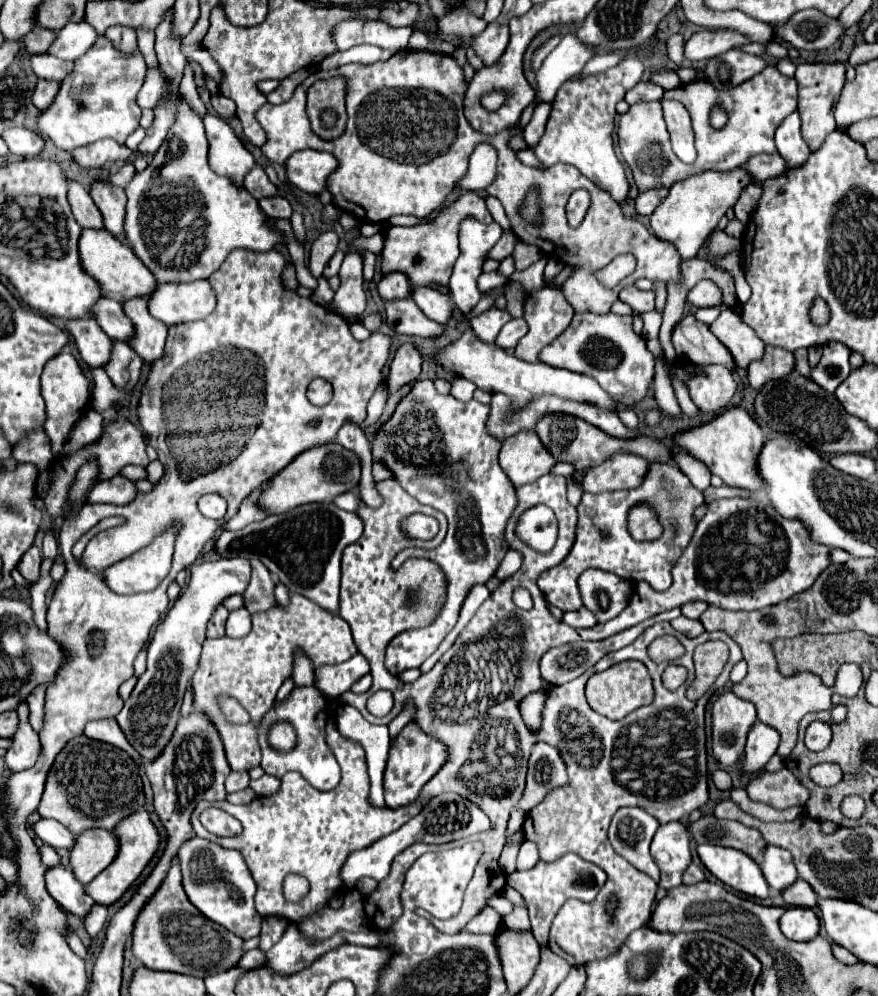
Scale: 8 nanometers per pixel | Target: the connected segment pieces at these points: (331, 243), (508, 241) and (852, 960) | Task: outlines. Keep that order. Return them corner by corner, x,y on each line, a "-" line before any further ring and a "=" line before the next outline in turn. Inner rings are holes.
328,230
328,232
322,232
314,244
312,244
312,250
310,250
310,272
314,278
320,278
328,260
334,256
334,252
338,250
338,234
334,230
=
502,232
502,238
496,242
496,246
490,250
488,258
496,258
496,260
504,260
506,256
512,254
514,246
516,246
518,238
512,232
=
832,944
832,954
840,960
840,962
844,962
844,964
855,964
858,962
856,956
854,956
850,951
846,950
846,948
842,948
842,946
838,946
838,944

